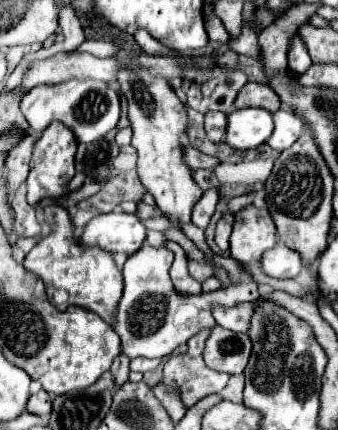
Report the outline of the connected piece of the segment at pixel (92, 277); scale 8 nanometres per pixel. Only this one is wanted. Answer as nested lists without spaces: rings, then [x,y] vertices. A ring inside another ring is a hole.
[[[52,205],[44,209],[44,223],[52,225],[52,233],[42,237],[42,241],[26,255],[24,267],[44,281],[48,297],[52,297],[56,289],[66,289],[70,293],[68,303],[58,305],[58,309],[66,309],[68,305],[78,305],[82,309],[94,311],[106,323],[112,325],[124,289],[122,273],[118,271],[112,255],[98,247],[82,249],[78,239],[74,239],[74,225],[68,217],[68,211],[60,205]]]

